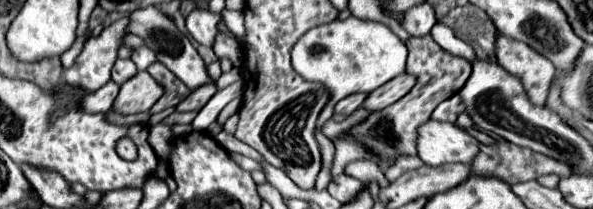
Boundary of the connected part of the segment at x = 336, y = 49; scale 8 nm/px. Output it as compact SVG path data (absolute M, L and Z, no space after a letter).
M347 17L347 19L337 19L327 25L319 25L311 31L307 31L293 47L293 67L295 71L307 79L307 81L319 81L323 83L329 93L331 101L329 105L321 111L319 121L317 121L317 131L315 137L321 145L321 155L323 155L323 169L317 177L317 183L313 189L321 191L329 185L331 181L331 165L333 165L333 155L335 155L335 145L331 139L327 139L321 129L325 121L333 115L333 107L337 101L351 93L371 93L389 79L405 73L405 61L407 61L407 47L405 43L383 23L379 21L363 21L357 17Z

